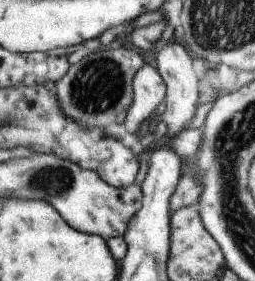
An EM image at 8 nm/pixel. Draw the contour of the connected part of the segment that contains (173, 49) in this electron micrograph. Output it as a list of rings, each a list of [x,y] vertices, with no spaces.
[[[170,41],[159,45],[156,51],[156,70],[165,86],[164,111],[157,120],[162,122],[166,129],[165,137],[172,138],[186,130],[194,118],[197,109],[197,76],[192,69],[192,59],[187,52],[176,43]]]

